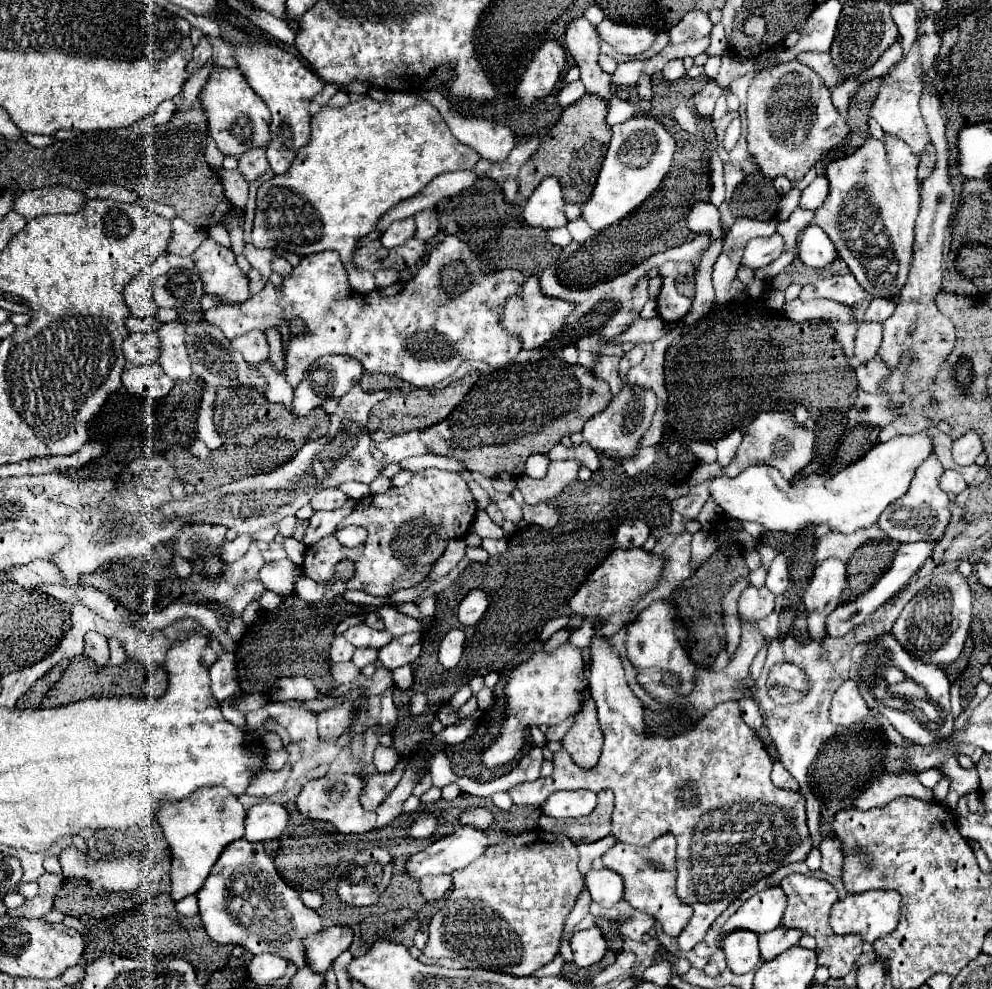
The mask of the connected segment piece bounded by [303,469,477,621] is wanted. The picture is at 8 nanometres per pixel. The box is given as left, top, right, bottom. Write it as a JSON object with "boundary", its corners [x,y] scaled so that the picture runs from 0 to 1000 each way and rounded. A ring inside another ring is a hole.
{"boundary":[[[428,474],[416,480],[416,484],[408,490],[408,492],[394,492],[388,501],[370,501],[366,505],[360,507],[356,519],[346,525],[340,535],[346,535],[350,531],[364,531],[370,535],[370,547],[358,555],[346,553],[338,539],[326,543],[322,549],[309,553],[307,557],[307,565],[305,565],[305,579],[318,587],[330,587],[332,589],[332,600],[330,604],[324,608],[326,612],[320,612],[320,618],[324,622],[330,622],[328,628],[332,628],[332,612],[338,604],[344,602],[346,596],[362,596],[368,598],[372,602],[392,602],[400,596],[410,596],[410,594],[418,594],[420,589],[424,589],[430,583],[430,577],[434,575],[434,571],[441,567],[441,563],[447,559],[449,551],[453,545],[461,545],[467,543],[473,535],[475,529],[479,525],[481,519],[481,509],[473,496],[473,490],[469,484],[465,484],[461,478],[455,476],[445,476],[445,474]],[[346,565],[356,567],[358,571],[358,579],[354,585],[338,585],[338,573],[340,569],[344,569]]]}

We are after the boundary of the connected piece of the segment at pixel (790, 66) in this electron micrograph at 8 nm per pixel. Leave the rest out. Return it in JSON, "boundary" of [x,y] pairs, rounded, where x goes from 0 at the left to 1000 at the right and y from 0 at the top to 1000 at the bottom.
{"boundary":[[[799,60],[795,64],[787,64],[783,68],[761,74],[753,96],[753,153],[761,159],[771,179],[779,181],[783,177],[791,177],[793,181],[809,181],[826,157],[838,149],[848,147],[854,137],[856,126],[846,118],[838,104],[838,92],[820,70]]]}

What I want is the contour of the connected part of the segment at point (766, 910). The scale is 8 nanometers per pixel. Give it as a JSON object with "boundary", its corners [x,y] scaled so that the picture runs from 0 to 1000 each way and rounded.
{"boundary":[[[781,895],[775,897],[757,909],[753,909],[741,925],[735,927],[735,931],[729,935],[729,943],[735,943],[739,939],[755,939],[759,943],[771,943],[779,941],[791,923],[793,917],[793,905],[791,901]]]}

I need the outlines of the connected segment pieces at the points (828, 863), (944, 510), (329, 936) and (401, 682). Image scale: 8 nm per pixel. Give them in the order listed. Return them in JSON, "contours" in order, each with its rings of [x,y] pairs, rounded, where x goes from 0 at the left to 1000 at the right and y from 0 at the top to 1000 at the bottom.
{"contours":[[[[830,846],[824,858],[828,862],[828,881],[840,887],[848,887],[848,871],[850,871],[848,852],[840,846]]],[[[941,456],[922,476],[922,482],[916,490],[916,496],[900,507],[900,511],[896,511],[896,515],[892,515],[886,525],[884,531],[886,535],[900,547],[906,549],[916,549],[916,547],[945,547],[955,529],[957,529],[957,503],[955,498],[947,492],[947,484],[951,480],[951,470],[945,462],[945,458]]],[[[346,935],[330,937],[324,943],[311,947],[311,951],[307,951],[307,960],[316,982],[328,984],[334,972],[340,970],[348,960],[352,960],[354,951],[356,951],[356,941],[354,937]]],[[[406,672],[406,674],[396,676],[396,691],[398,691],[400,697],[412,699],[412,697],[416,695],[416,680],[414,680],[414,674],[412,674],[412,672]]]]}

